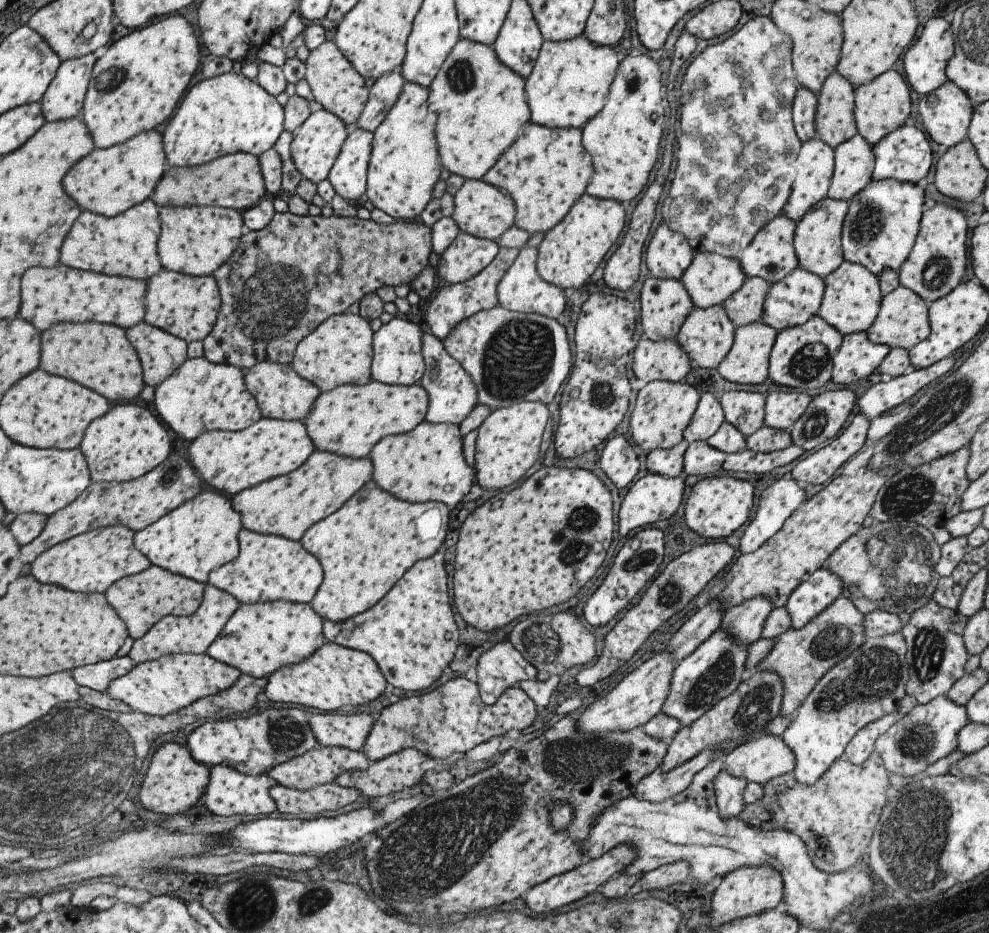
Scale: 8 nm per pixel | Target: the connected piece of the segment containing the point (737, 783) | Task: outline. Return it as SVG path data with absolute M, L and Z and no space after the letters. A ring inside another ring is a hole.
M726 769L720 770L716 775L713 780L713 787L722 818L736 817L745 807L743 792L748 783L745 778L734 776Z

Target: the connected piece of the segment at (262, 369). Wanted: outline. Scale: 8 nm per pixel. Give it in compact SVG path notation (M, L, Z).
M262 361L251 369L243 369L245 385L254 395L263 417L285 421L303 421L313 409L321 390L308 379L302 378L293 368L283 363Z

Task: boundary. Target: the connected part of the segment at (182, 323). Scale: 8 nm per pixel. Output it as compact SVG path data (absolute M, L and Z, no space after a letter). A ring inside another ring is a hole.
M163 268L146 282L144 321L183 338L187 343L203 341L210 334L221 309L218 283L212 275L195 277Z

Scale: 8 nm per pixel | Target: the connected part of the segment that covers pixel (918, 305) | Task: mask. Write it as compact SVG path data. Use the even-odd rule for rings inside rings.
M900 285L896 290L883 295L878 316L867 330L868 338L873 343L888 345L891 349L898 347L909 351L930 336L929 305L918 294Z

